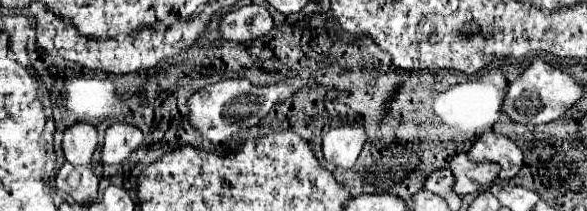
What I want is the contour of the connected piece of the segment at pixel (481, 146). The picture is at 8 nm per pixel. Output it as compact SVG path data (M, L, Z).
M493 130L481 134L481 138L471 146L467 152L469 160L473 162L495 162L501 166L499 178L511 180L523 166L523 152L521 148L503 134L495 134Z

